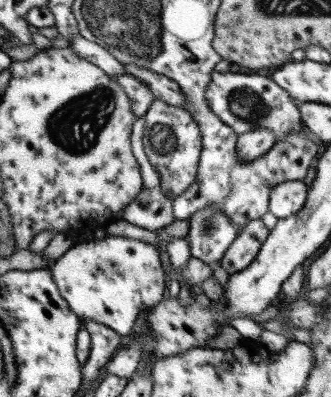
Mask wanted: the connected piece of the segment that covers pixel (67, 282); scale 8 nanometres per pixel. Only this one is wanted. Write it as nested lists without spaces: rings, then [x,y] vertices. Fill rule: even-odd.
[[[104,235],[100,241],[74,243],[73,247],[60,256],[49,269],[59,294],[79,320],[96,321],[100,325],[110,327],[125,338],[140,321],[140,312],[156,305],[162,299],[162,291],[166,287],[166,271],[161,267],[156,248],[127,237]]]

